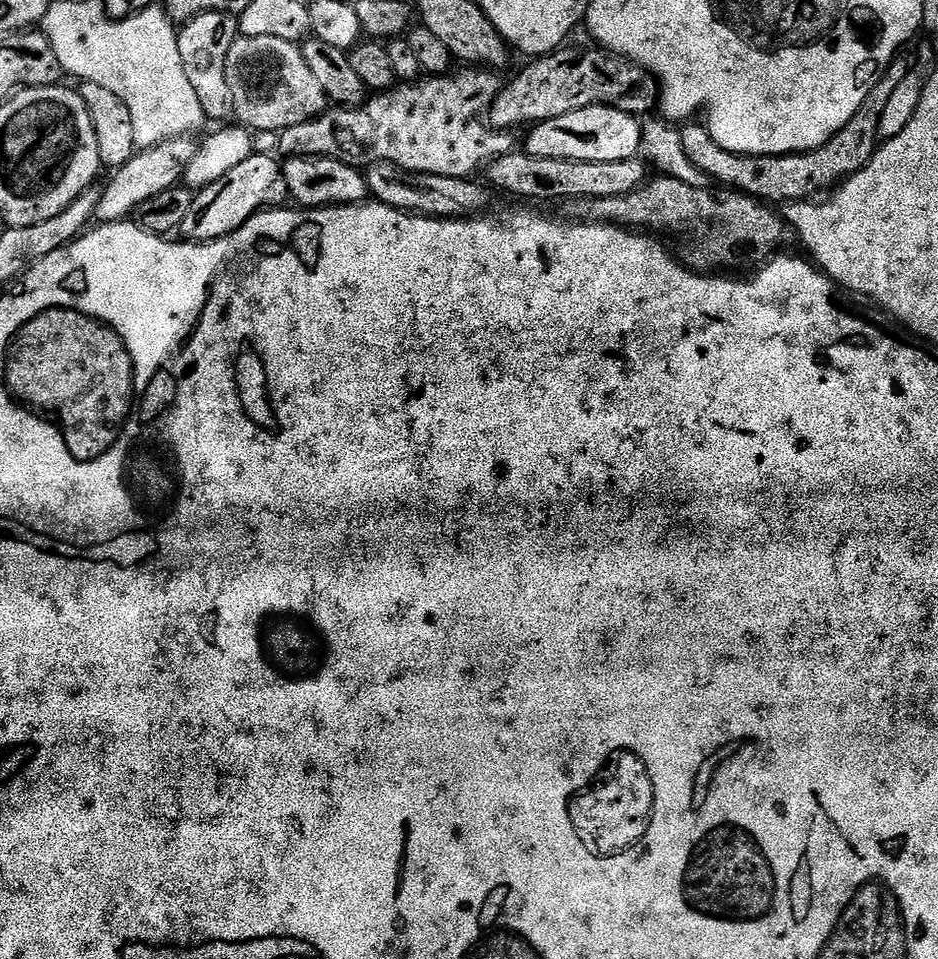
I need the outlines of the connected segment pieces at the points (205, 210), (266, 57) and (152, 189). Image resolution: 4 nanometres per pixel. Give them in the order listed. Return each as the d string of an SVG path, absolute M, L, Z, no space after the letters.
M254 154L218 178L218 182L210 182L210 186L199 189L193 195L190 214L182 218L178 232L188 242L217 240L238 230L257 212L283 205L288 199L283 163L275 155Z
M240 36L230 46L224 59L226 86L228 87L229 100L237 120L243 127L256 132L279 132L281 128L298 126L304 120L312 119L312 108L318 98L324 96L322 86L318 86L310 66L302 58L299 47L293 41L283 40L277 36Z
M189 134L170 138L166 142L158 142L153 148L139 149L122 167L115 169L108 180L108 185L100 188L100 197L96 207L95 219L100 224L114 224L117 220L128 220L136 211L136 207L154 194L162 194L162 190L170 190L181 183L184 168L190 164L194 154L198 154L200 140Z

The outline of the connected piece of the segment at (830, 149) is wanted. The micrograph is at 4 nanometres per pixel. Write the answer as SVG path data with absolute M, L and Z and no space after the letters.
M897 58L892 61L874 90L866 94L866 102L858 106L858 114L854 114L854 118L850 118L850 122L846 122L846 126L842 126L842 130L838 130L838 134L821 148L809 152L793 152L790 156L743 156L722 150L722 146L714 142L703 123L688 122L680 128L682 150L686 150L686 158L690 158L690 162L694 162L694 166L698 166L698 170L702 170L702 174L709 176L717 185L743 192L745 196L752 196L769 205L783 206L791 204L793 200L819 197L865 168L876 153L880 140L878 125L882 123L882 114L894 94L894 86L898 86L898 82L908 76L909 65L903 64L902 60Z

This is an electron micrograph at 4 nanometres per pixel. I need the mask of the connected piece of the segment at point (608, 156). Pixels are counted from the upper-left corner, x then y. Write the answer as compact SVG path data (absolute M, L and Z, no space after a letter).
M611 104L586 106L586 110L570 110L570 114L562 114L562 118L550 118L535 125L528 136L526 150L531 156L538 158L566 158L578 162L618 162L631 160L640 152L641 121L633 113L623 112Z

